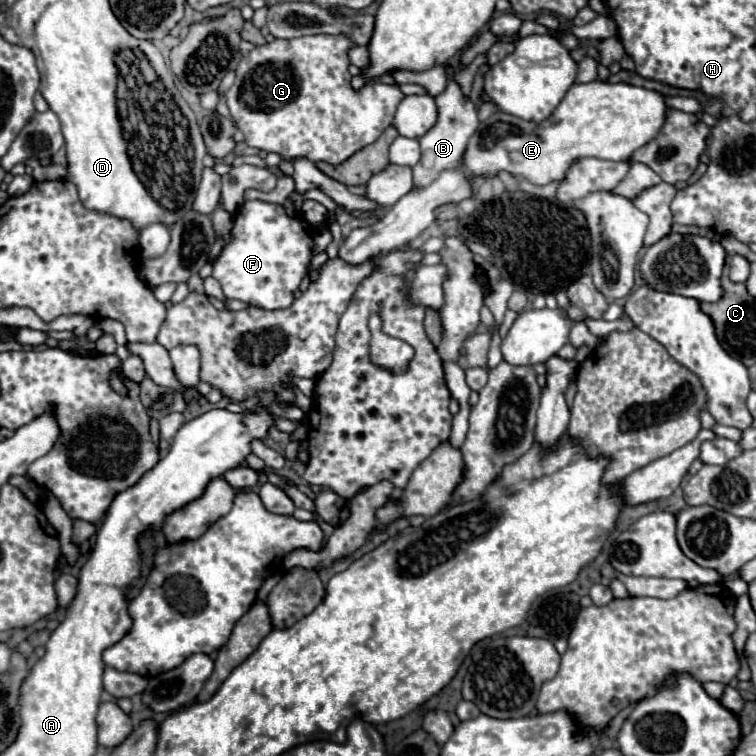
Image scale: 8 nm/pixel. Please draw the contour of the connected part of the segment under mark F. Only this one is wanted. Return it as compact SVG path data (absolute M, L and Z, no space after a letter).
M244 201L234 217L230 229L230 241L222 249L220 257L212 263L212 277L222 285L222 291L228 299L238 299L260 309L286 309L294 301L294 291L306 275L306 269L312 261L312 225L302 217L286 215L286 209L276 203L266 201Z

